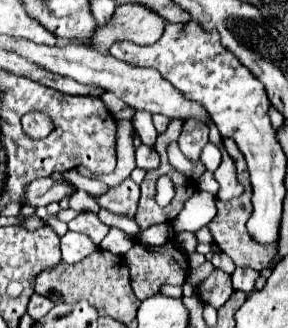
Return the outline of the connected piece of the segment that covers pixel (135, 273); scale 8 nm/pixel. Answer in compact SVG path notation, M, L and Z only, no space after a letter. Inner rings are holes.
M134 239L134 245L141 245L137 250L137 258L129 258L131 249L127 252L127 268L131 272L133 292L139 300L153 296L163 284L181 286L185 282L189 264L187 258L174 258L170 251L175 247L173 241L163 246L150 246ZM138 252L139 258L138 258Z

